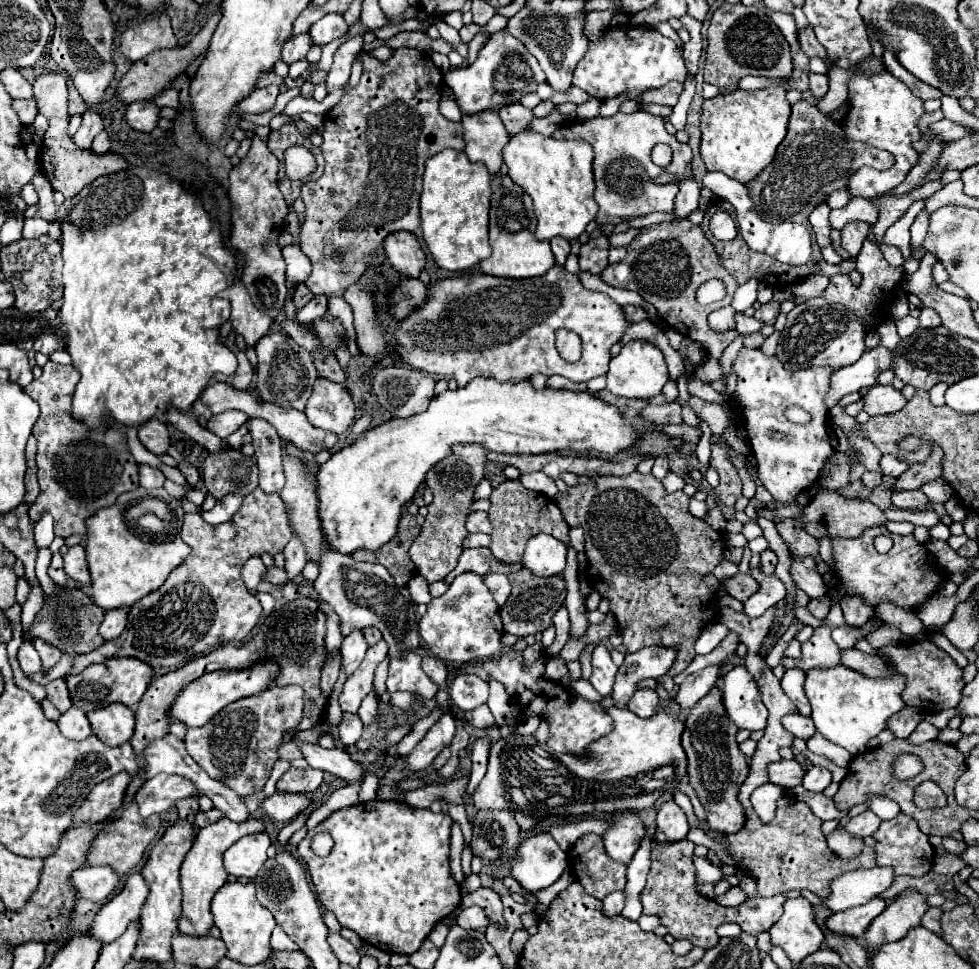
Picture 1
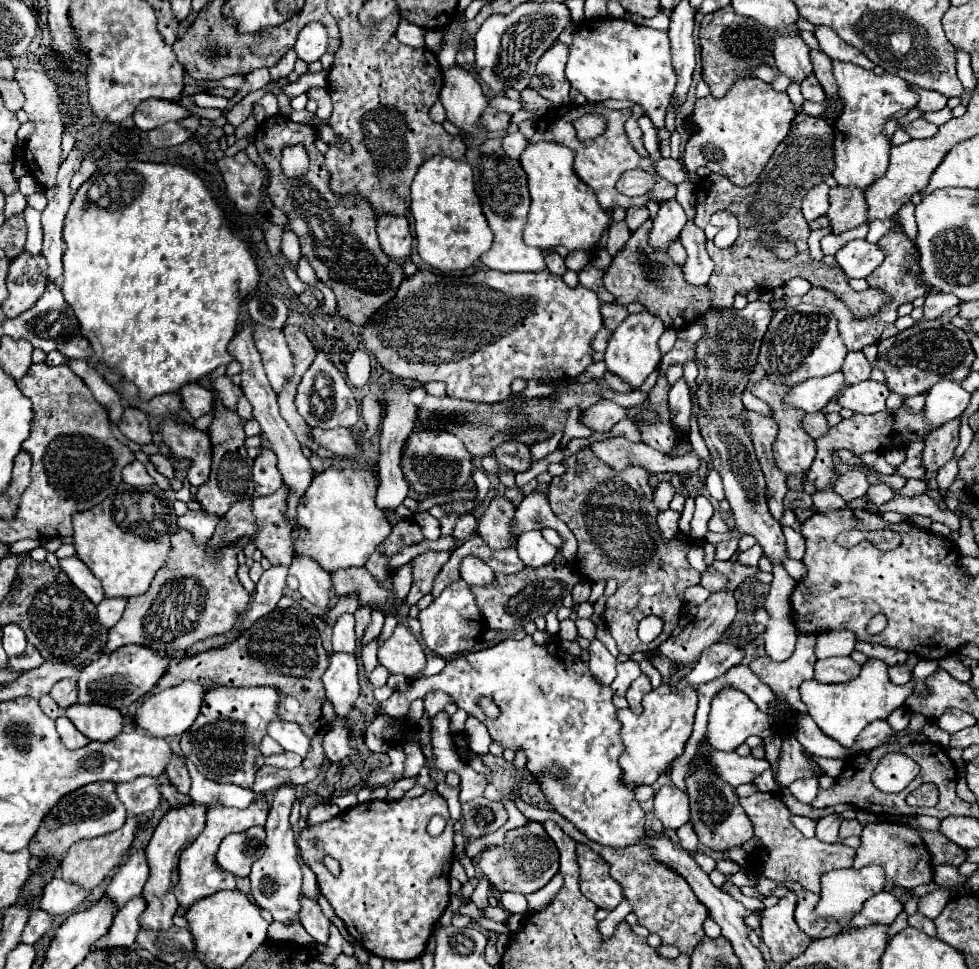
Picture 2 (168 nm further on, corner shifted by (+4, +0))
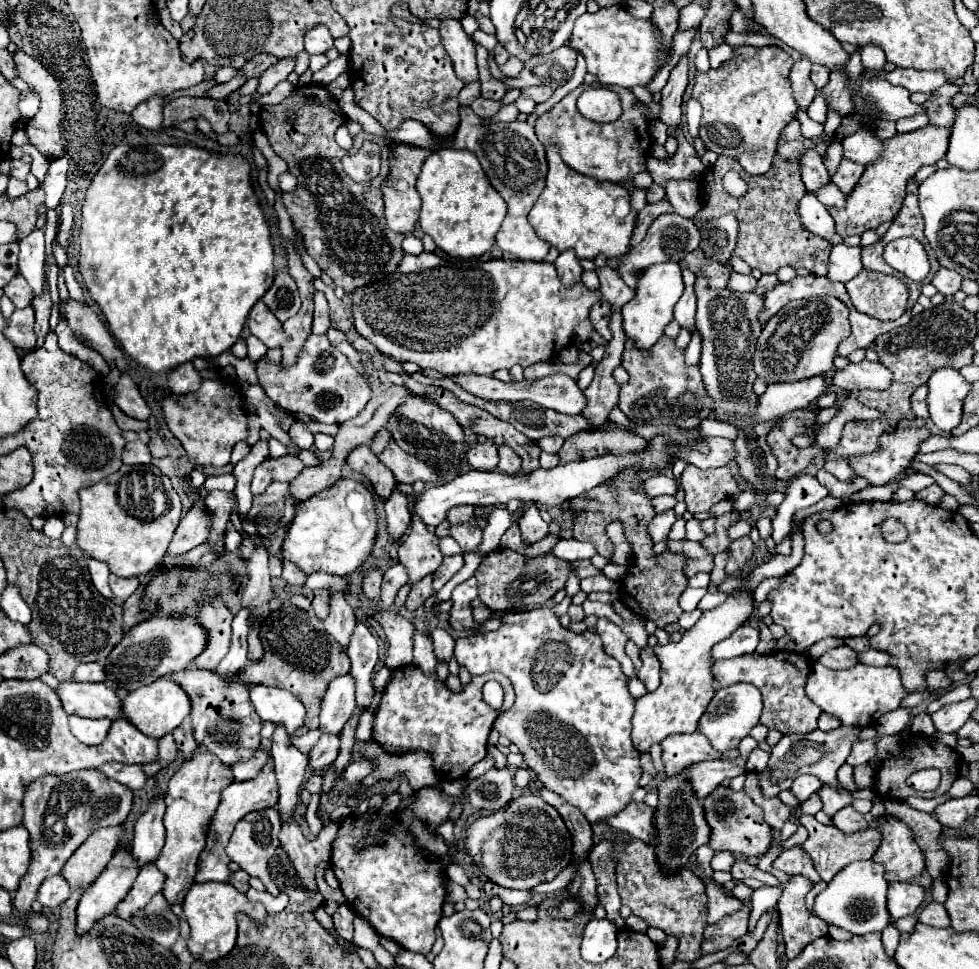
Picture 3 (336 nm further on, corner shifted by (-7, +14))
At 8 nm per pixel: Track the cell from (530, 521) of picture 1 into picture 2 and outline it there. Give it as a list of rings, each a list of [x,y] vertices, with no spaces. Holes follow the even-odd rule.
[[[505,496],[491,500],[491,504],[487,506],[479,520],[479,536],[489,544],[489,548],[497,550],[515,544],[515,538],[511,536],[513,514],[515,508]]]

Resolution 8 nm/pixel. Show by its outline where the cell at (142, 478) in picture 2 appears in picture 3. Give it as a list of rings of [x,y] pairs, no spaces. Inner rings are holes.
[[[138,440],[138,442],[128,442],[126,444],[126,448],[122,452],[122,462],[124,464],[134,464],[134,466],[144,466],[144,464],[152,462],[152,456],[150,456],[148,446]]]

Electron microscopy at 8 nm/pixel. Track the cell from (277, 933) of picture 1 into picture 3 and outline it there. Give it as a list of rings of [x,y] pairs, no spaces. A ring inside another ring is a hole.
[[[268,808],[268,810],[260,810],[260,812],[250,812],[246,814],[234,828],[232,836],[230,836],[230,842],[228,842],[228,856],[230,860],[234,860],[242,870],[246,870],[250,876],[256,876],[260,878],[266,887],[266,890],[273,896],[280,894],[280,888],[268,878],[268,864],[270,860],[274,858],[278,846],[280,846],[280,840],[278,840],[278,834],[280,834],[280,828],[282,828],[282,822],[280,822],[280,816],[278,816],[278,810],[276,808]]]

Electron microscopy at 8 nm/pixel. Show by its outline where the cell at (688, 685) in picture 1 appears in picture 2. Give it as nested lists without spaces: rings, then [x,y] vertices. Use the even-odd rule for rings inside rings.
[[[717,642],[701,654],[701,660],[685,676],[685,686],[699,686],[711,682],[713,678],[725,674],[729,668],[741,664],[741,660],[743,648],[729,642]]]

